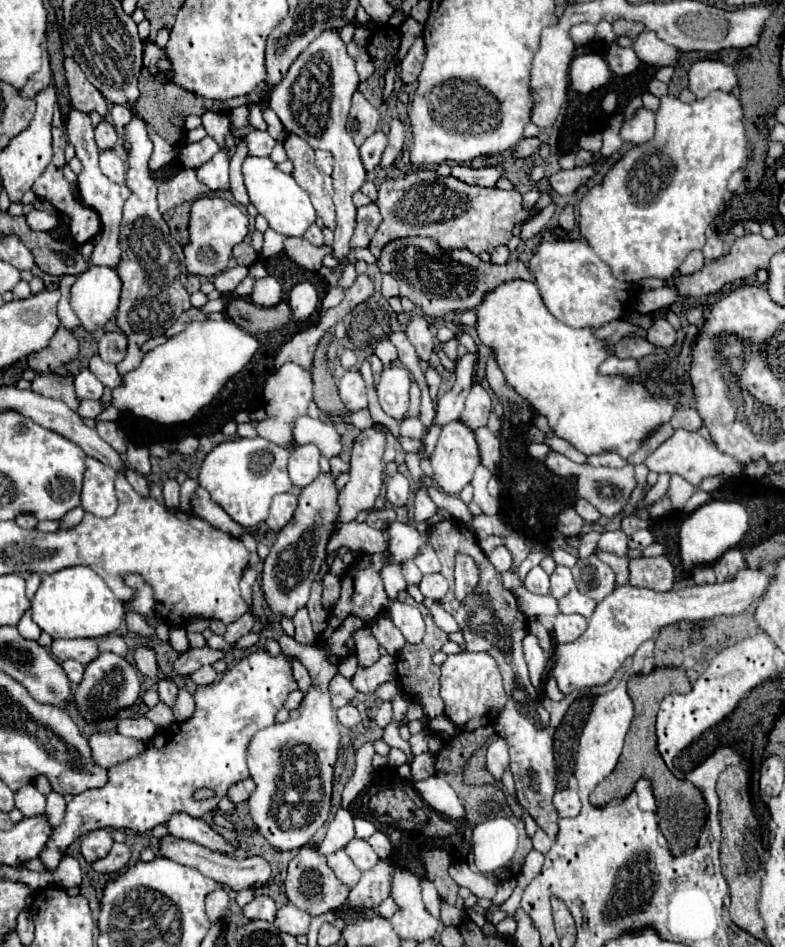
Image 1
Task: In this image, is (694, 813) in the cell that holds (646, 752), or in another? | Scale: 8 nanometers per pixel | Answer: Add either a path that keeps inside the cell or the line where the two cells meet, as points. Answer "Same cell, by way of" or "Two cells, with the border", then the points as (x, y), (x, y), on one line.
Same cell, by way of (665, 786)

